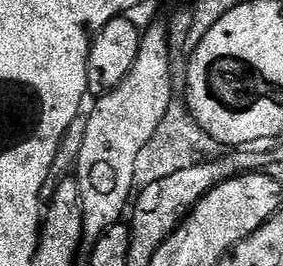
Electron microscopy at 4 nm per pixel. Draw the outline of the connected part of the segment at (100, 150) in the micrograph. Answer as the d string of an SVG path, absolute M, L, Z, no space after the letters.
M165 26L142 31L136 65L132 65L128 77L124 77L112 93L97 96L95 103L98 104L86 115L87 128L76 166L76 178L80 185L80 201L84 205L82 238L87 248L94 247L108 229L123 222L122 214L125 211L127 214L136 191L140 151L146 143L153 141L153 135L166 118L166 110L175 97L167 32Z

